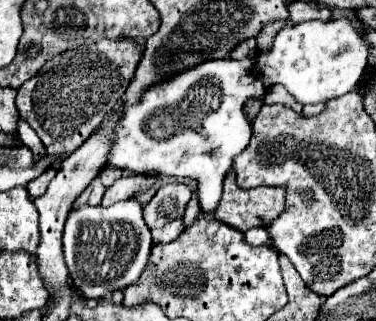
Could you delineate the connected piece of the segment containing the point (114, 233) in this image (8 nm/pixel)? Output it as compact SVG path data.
M136 198L114 206L72 208L64 228L64 258L74 290L86 300L102 300L106 294L126 290L148 266L152 252L152 232L144 222L142 204Z

